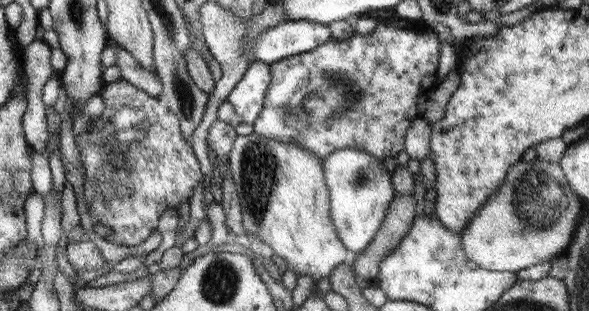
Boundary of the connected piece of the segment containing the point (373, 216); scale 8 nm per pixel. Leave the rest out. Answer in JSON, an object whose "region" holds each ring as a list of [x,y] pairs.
{"region":[[[339,149],[325,157],[322,166],[336,232],[349,251],[361,253],[372,242],[396,196],[392,175],[380,159],[365,150]]]}

